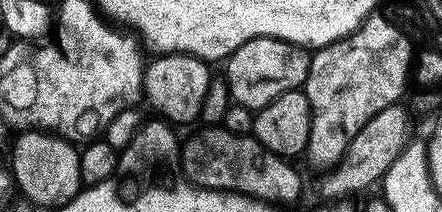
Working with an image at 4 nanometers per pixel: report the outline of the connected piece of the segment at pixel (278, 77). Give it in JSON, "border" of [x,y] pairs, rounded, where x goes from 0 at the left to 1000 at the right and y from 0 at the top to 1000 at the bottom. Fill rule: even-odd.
{"border":[[[624,175],[563,184],[509,288],[509,358],[514,401],[523,415],[525,481],[566,500],[570,458],[577,476],[602,486],[636,448],[645,420],[692,406],[704,278],[706,255],[688,217],[667,212],[658,193],[638,193]]]}

